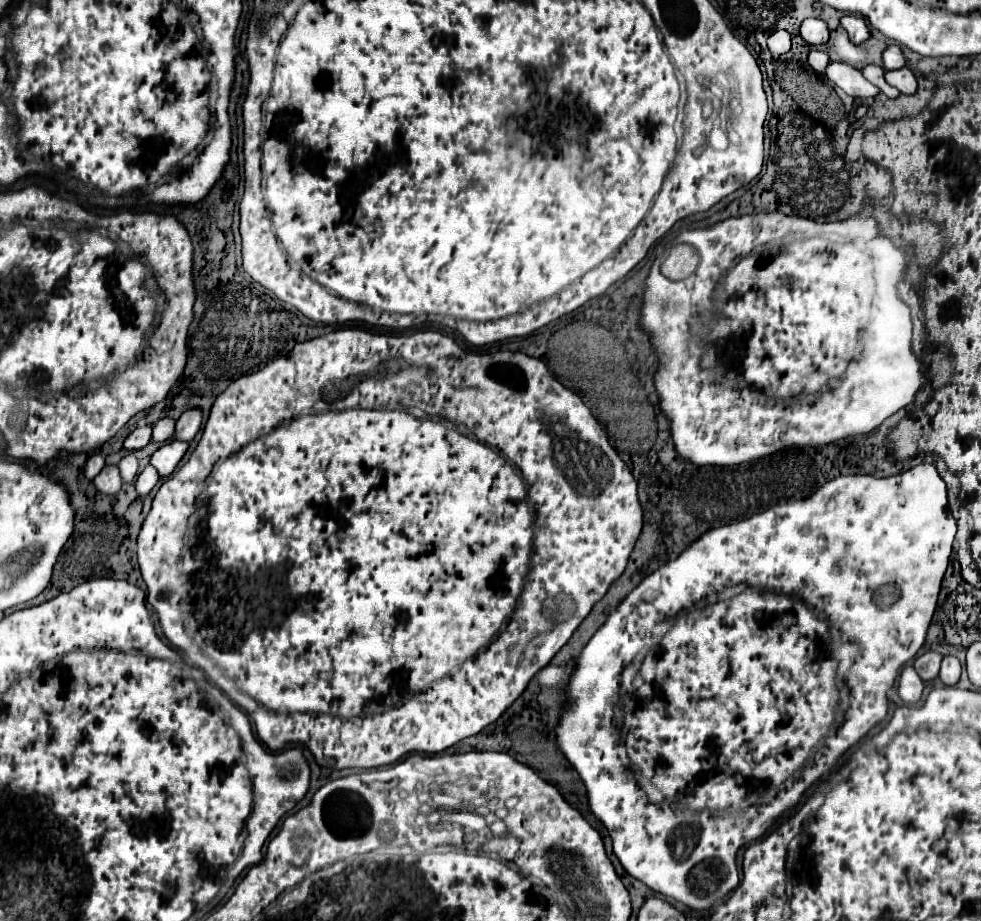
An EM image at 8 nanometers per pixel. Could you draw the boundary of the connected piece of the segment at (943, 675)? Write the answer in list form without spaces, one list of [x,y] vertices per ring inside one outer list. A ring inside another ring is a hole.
[[[945,656],[939,670],[941,682],[945,686],[955,686],[959,682],[959,676],[961,676],[961,662],[955,656]]]

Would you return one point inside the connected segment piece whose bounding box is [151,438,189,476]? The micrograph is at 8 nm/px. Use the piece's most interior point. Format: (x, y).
(169, 455)

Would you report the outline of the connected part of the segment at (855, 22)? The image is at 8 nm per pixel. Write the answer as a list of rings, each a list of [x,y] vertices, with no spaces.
[[[847,14],[847,16],[841,18],[841,26],[847,30],[849,40],[851,40],[853,44],[861,44],[861,42],[865,42],[865,40],[871,36],[871,34],[869,34],[869,26],[867,26],[865,18],[861,18],[861,16]]]

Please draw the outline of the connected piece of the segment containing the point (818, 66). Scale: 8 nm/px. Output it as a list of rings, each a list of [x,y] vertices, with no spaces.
[[[811,50],[811,52],[809,52],[809,64],[811,64],[811,68],[813,68],[817,74],[823,74],[829,62],[831,62],[831,60],[829,60],[829,56],[827,56],[825,52],[821,52],[821,50]]]

